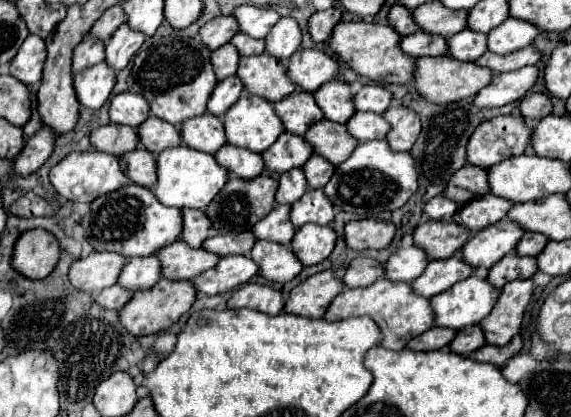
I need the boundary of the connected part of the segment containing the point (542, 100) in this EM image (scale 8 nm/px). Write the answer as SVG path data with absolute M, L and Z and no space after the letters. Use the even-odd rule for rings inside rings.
M542 93L528 95L518 105L518 115L524 121L532 121L532 123L544 119L546 115L550 115L550 111L552 111L552 101L548 95L542 95Z

